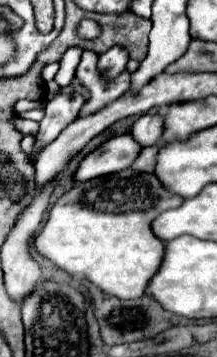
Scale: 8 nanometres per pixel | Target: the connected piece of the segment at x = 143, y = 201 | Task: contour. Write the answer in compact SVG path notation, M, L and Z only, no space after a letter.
M121 170L115 174L87 180L65 192L49 210L49 218L43 230L35 236L35 250L43 258L51 260L57 268L71 276L85 276L101 292L117 298L139 298L145 292L147 282L161 266L165 244L151 232L151 220L169 208L181 206L183 198L167 192L159 180L149 172Z

